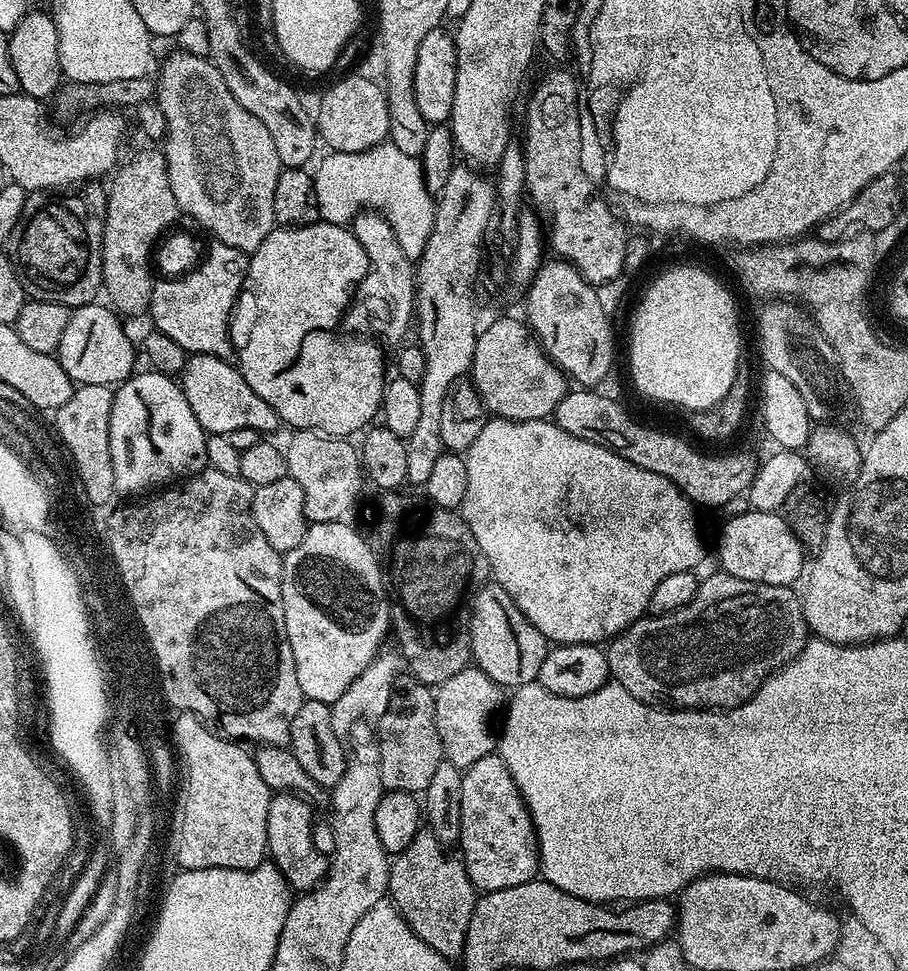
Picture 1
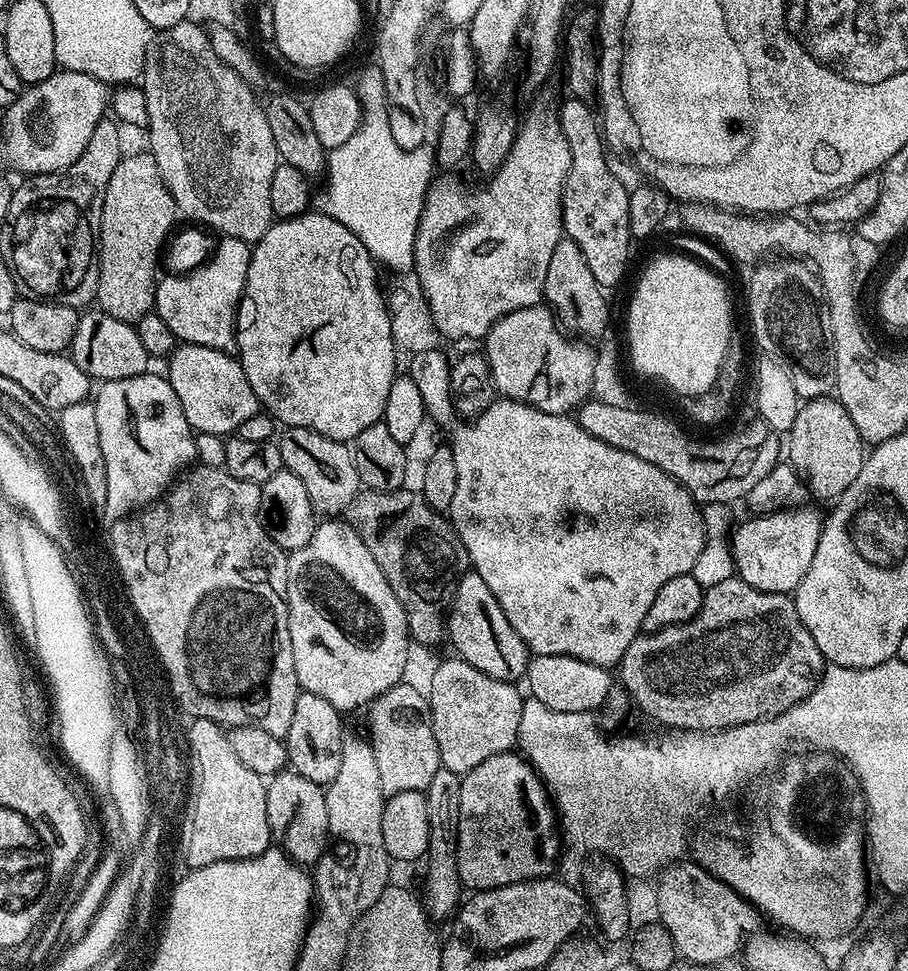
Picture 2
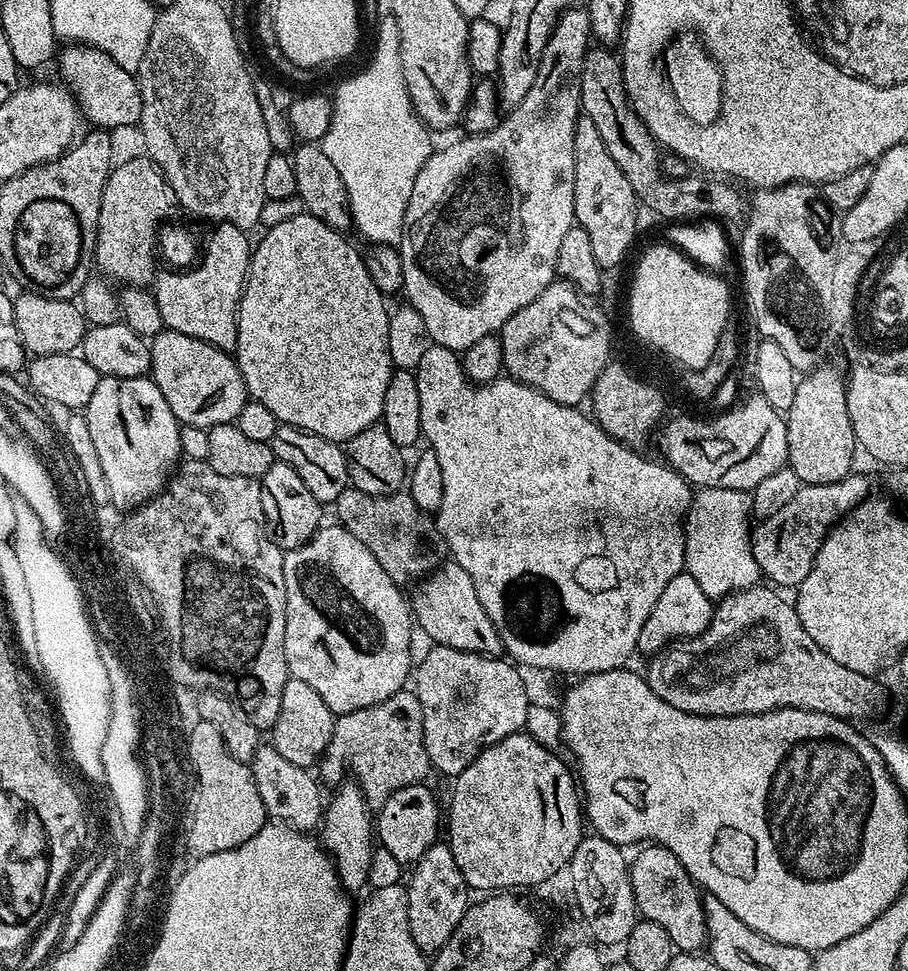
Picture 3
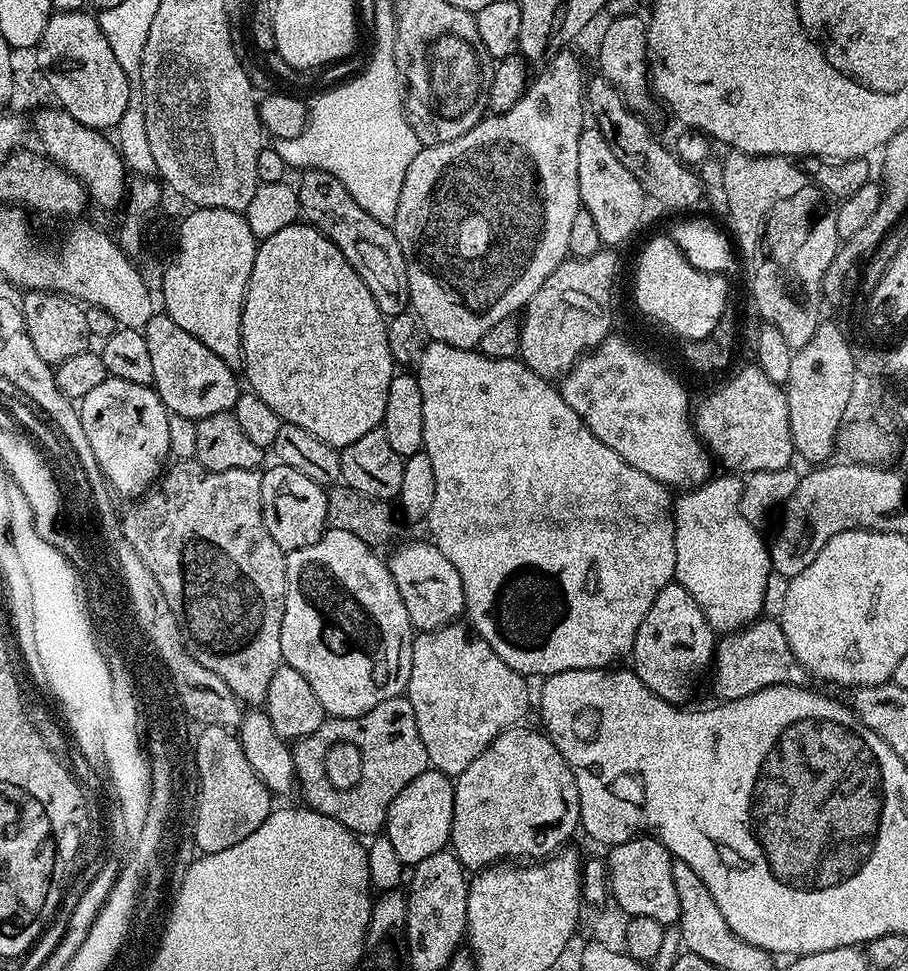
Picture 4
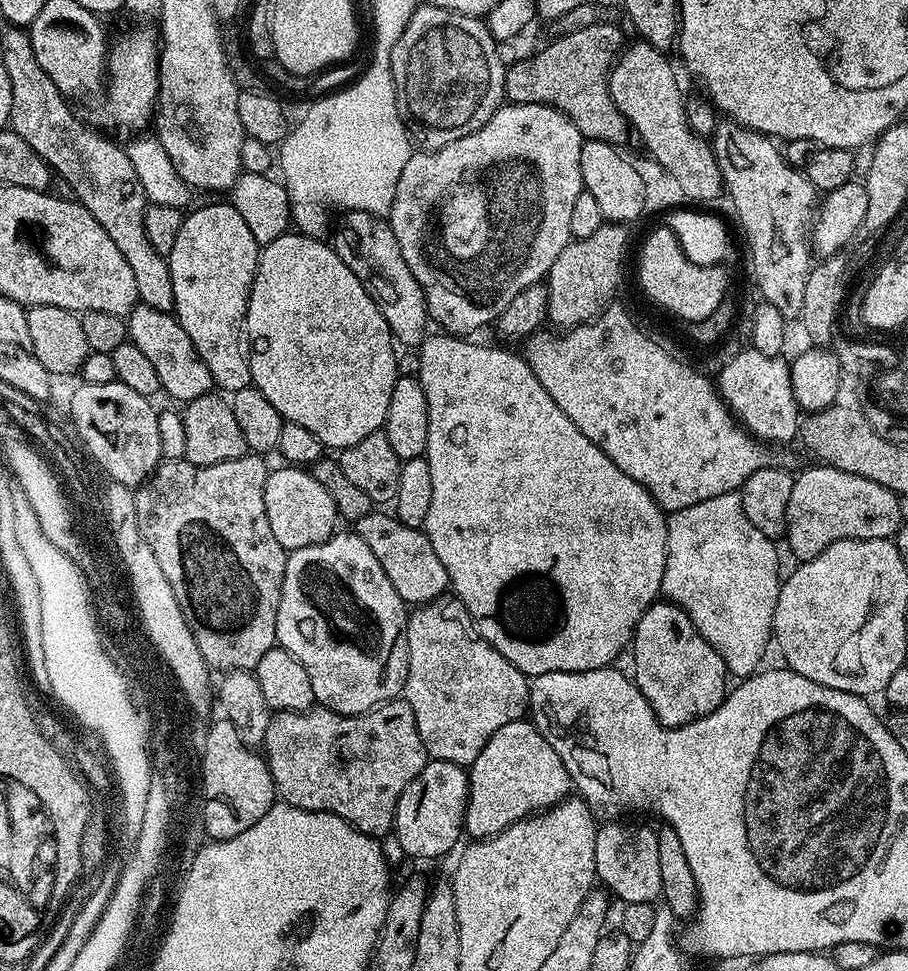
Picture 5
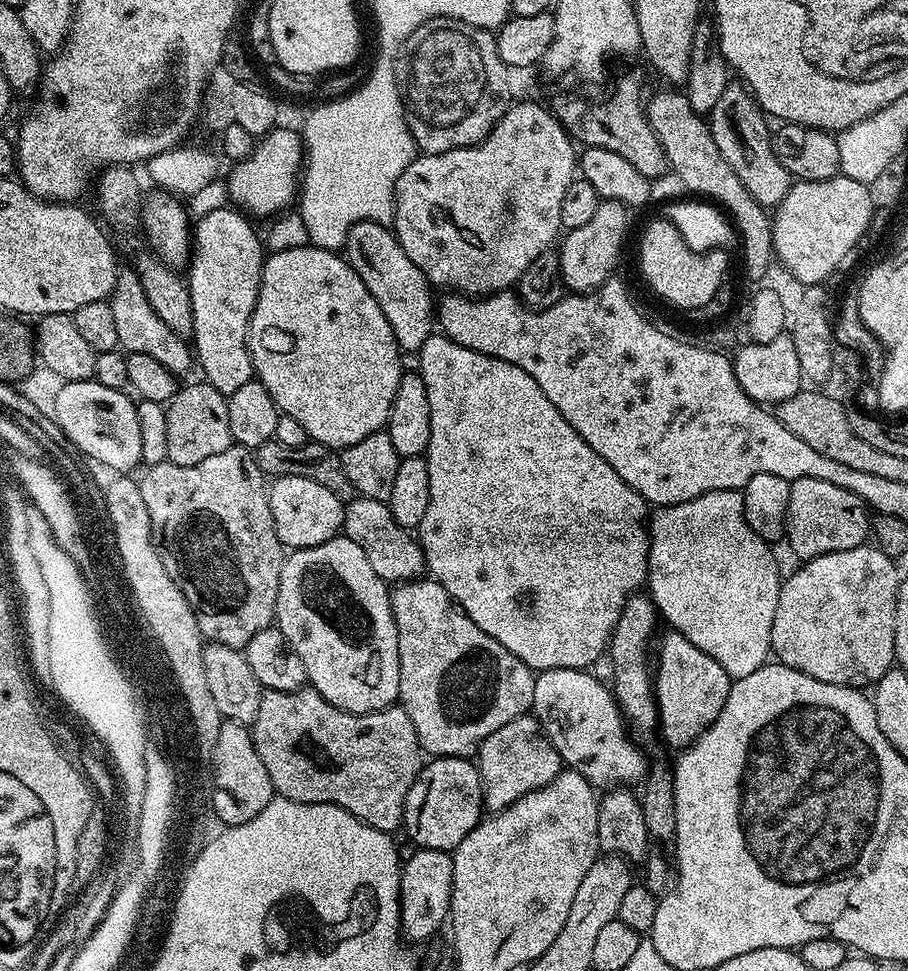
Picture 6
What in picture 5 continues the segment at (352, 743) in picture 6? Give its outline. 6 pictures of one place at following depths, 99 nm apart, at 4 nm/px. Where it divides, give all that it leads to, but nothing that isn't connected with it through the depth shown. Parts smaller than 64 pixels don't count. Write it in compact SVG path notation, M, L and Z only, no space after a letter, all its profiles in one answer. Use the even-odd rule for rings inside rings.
M403 698L389 700L358 716L342 716L319 706L307 712L275 713L270 726L266 726L262 755L268 761L277 797L283 803L311 812L329 812L373 838L384 838L387 832L389 835L393 831L402 790L418 778L430 759L414 722L414 710L410 710Z

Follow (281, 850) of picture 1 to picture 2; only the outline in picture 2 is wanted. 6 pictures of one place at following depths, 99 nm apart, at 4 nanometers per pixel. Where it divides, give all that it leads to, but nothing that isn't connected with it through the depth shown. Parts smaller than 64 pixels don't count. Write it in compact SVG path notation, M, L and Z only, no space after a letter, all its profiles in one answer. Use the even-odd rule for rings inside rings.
M291 770L276 773L266 784L266 818L270 822L273 841L297 864L312 866L325 855L326 848L320 843L329 839L330 833L326 798L321 785Z

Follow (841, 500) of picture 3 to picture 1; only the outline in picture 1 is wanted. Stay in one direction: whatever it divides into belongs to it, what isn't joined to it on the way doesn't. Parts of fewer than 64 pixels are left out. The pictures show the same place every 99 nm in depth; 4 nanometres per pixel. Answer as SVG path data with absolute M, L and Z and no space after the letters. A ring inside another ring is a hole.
M744 510L741 516L732 516L724 524L720 532L720 564L719 567L734 578L742 578L746 582L762 582L763 584L795 585L805 575L804 548L802 541L792 532L785 517L780 512L754 512Z

